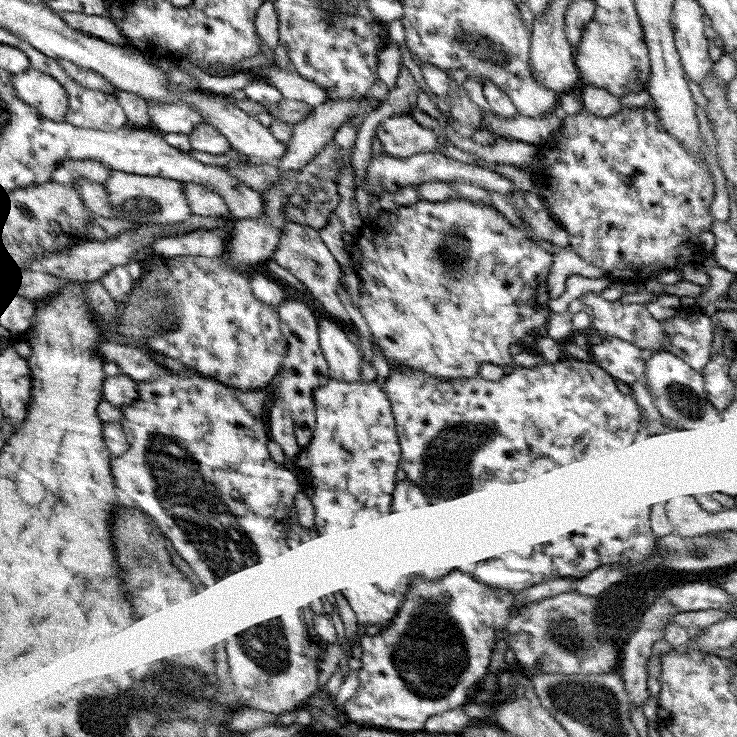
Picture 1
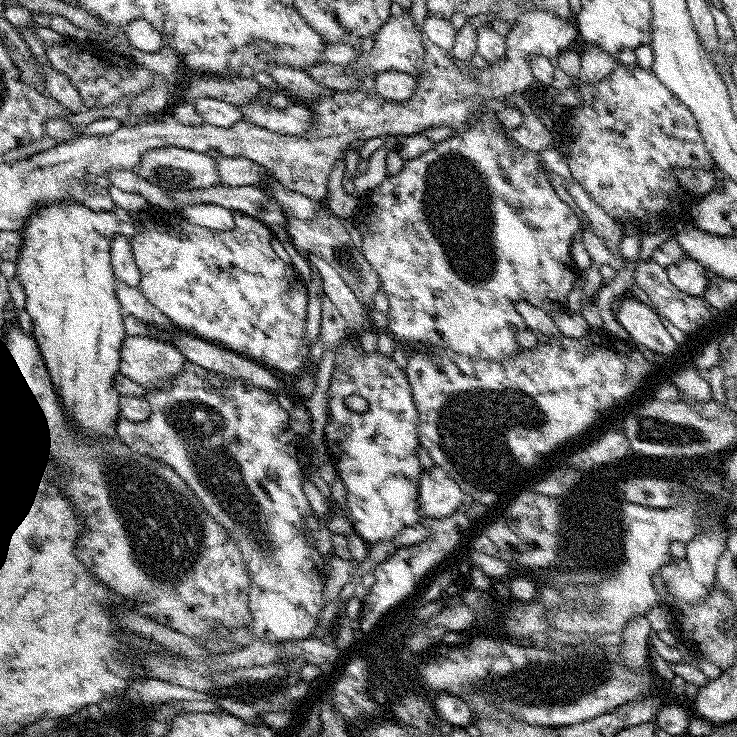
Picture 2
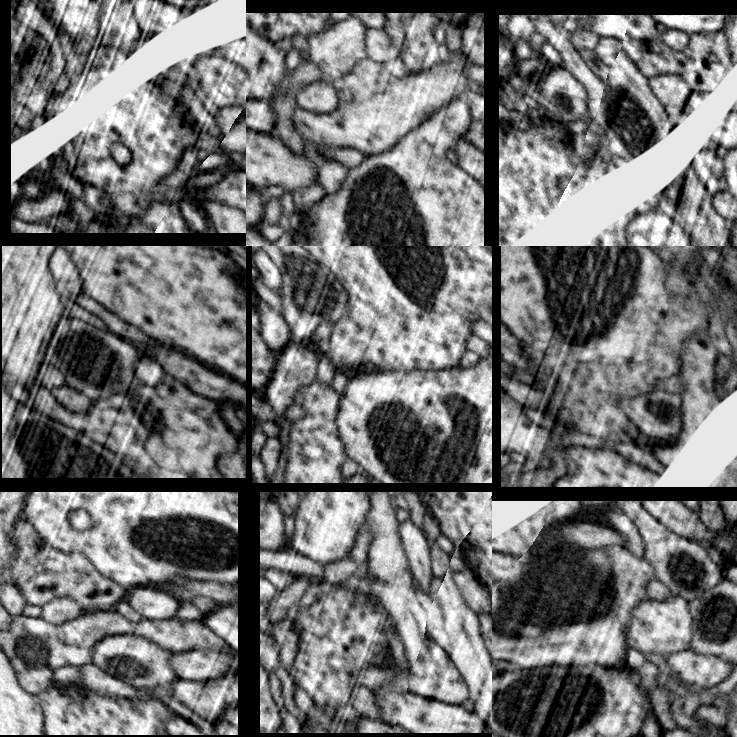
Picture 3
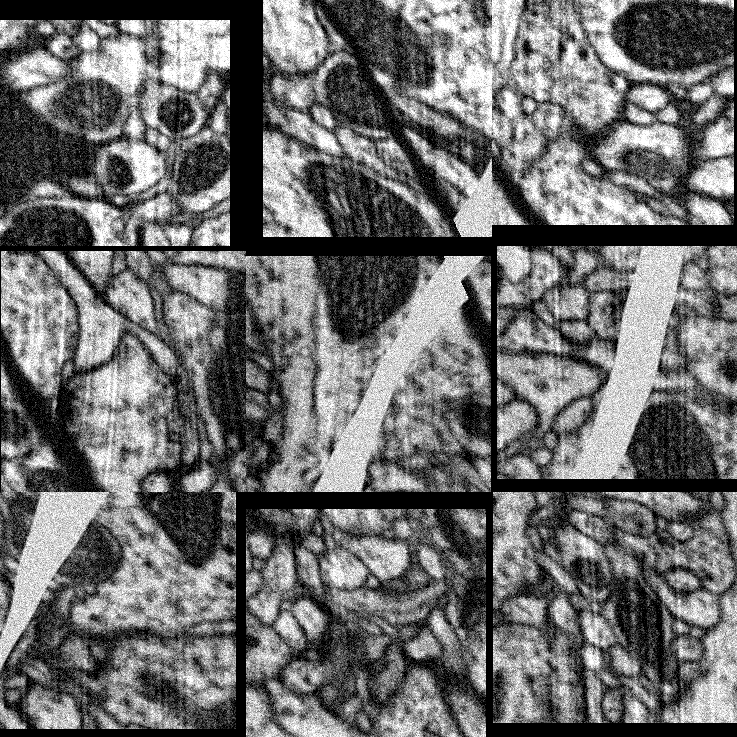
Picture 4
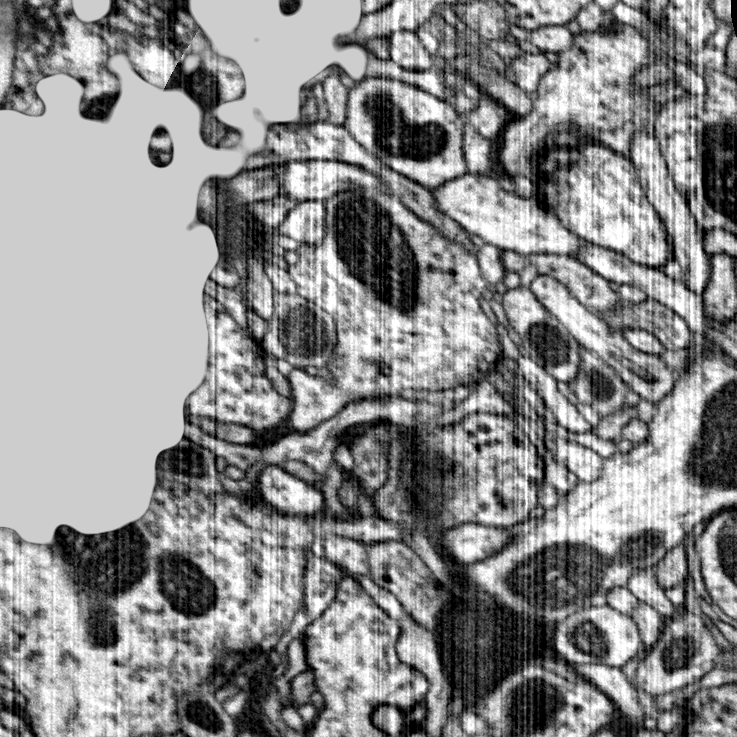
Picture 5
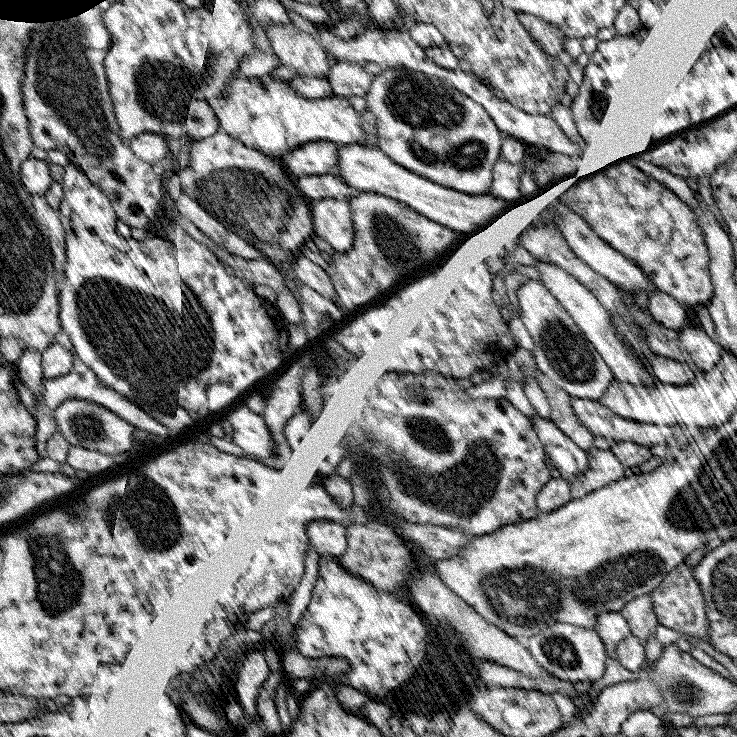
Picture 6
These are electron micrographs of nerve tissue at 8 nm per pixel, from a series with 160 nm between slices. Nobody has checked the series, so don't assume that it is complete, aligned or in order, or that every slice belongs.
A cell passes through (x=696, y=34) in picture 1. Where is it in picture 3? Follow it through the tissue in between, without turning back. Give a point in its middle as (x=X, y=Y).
(x=418, y=551)

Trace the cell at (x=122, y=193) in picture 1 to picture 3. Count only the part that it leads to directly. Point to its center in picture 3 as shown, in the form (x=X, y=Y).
(x=137, y=660)

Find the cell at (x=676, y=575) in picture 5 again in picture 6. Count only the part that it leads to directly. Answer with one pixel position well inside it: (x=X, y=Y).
(x=639, y=614)

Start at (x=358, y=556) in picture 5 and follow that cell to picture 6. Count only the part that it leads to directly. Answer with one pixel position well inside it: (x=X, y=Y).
(x=328, y=538)

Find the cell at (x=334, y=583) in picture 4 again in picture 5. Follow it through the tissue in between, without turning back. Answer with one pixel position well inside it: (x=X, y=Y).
(x=529, y=70)

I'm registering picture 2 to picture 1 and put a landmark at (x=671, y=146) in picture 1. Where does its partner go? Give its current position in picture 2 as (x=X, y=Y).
(x=677, y=96)

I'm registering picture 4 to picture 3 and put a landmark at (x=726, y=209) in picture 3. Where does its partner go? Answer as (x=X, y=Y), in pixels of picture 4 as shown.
(x=708, y=680)

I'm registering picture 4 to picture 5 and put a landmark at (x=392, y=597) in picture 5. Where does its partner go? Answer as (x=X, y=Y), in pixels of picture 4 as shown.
(x=166, y=347)

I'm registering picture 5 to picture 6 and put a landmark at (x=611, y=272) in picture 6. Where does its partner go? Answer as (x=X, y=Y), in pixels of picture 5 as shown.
(x=584, y=260)

